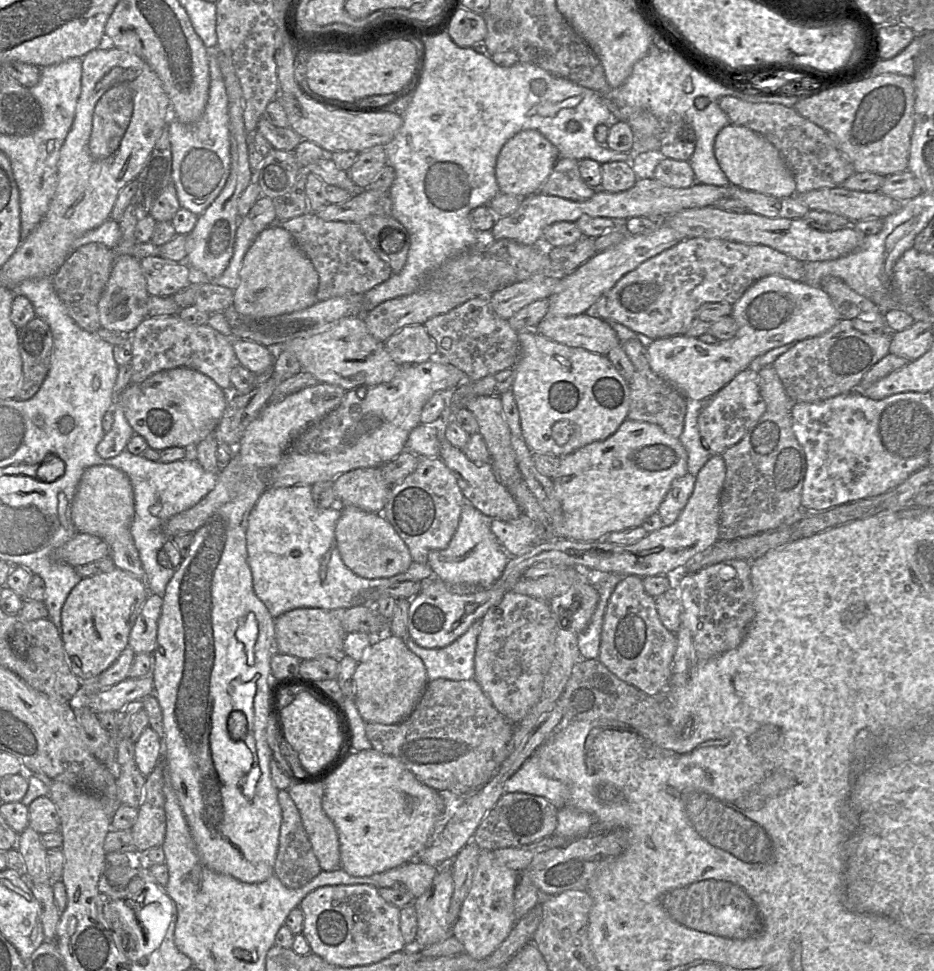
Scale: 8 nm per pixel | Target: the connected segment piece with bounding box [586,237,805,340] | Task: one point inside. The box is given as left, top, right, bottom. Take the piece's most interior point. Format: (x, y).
(660, 298)

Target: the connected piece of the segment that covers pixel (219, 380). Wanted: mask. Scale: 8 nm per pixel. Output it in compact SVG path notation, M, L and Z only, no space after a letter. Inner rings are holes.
M178 315L148 316L133 331L131 341L133 384L141 383L163 370L188 367L207 375L223 390L232 391L230 372L240 364L233 341L208 324L188 324Z

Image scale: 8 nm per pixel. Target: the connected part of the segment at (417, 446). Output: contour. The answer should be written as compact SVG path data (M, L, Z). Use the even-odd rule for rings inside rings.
M442 415L436 421L436 425L420 424L409 434L404 451L413 453L419 457L439 456L440 446L445 439L445 427L449 419L442 419Z

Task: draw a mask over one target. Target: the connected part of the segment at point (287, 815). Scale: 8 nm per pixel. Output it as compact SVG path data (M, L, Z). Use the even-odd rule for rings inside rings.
M279 790L277 798L282 811L282 820L274 874L287 888L297 889L316 877L322 869L313 852L299 810L289 795L288 790Z

